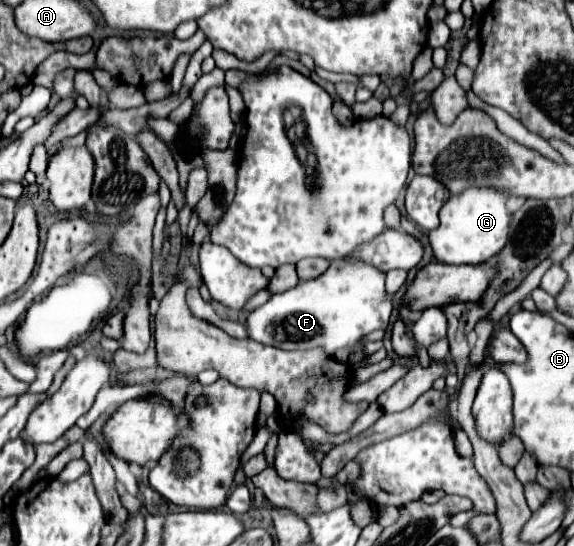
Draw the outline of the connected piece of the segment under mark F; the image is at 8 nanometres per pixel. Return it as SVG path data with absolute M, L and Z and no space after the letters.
M331 261L331 267L317 279L303 281L289 291L273 295L265 305L249 313L247 335L253 341L279 349L321 347L329 355L337 349L351 349L353 339L375 329L385 329L391 315L391 295L385 293L385 273L365 263Z

